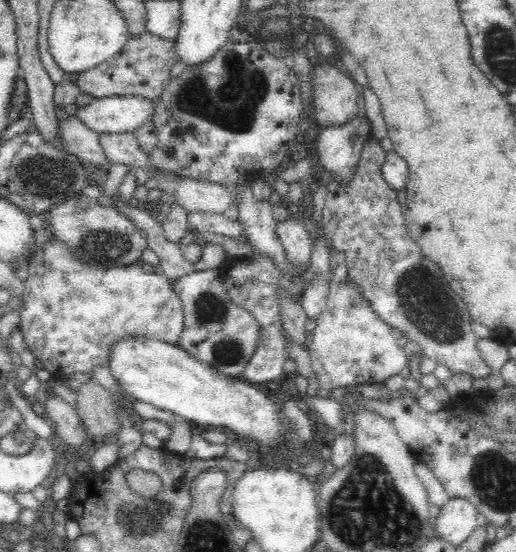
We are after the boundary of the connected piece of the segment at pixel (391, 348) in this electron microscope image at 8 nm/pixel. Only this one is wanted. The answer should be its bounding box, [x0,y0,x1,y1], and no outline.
[307,273,409,397]

